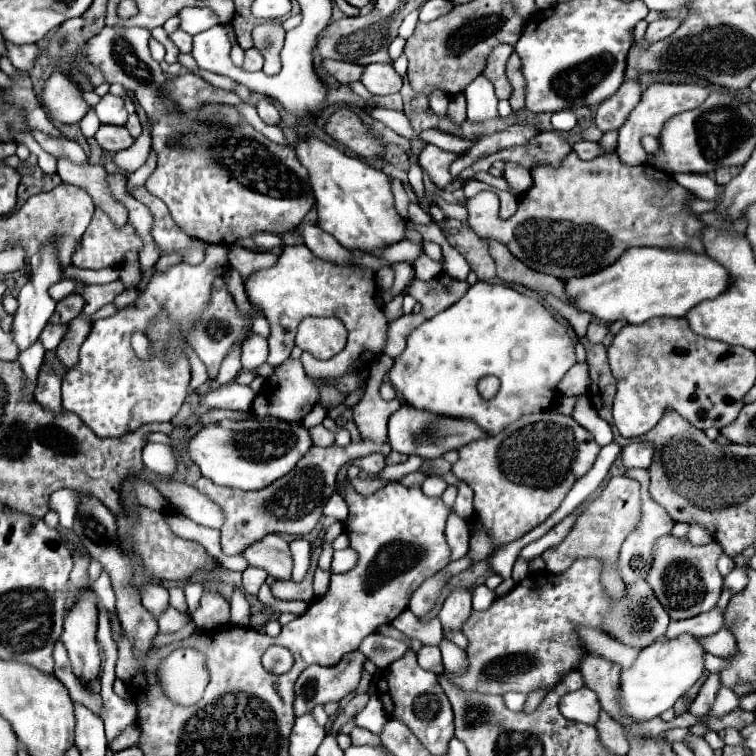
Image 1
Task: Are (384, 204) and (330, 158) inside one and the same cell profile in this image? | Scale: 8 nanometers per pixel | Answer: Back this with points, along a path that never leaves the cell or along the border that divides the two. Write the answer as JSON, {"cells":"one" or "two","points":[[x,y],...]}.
{"cells":"one","points":[[376,188]]}

